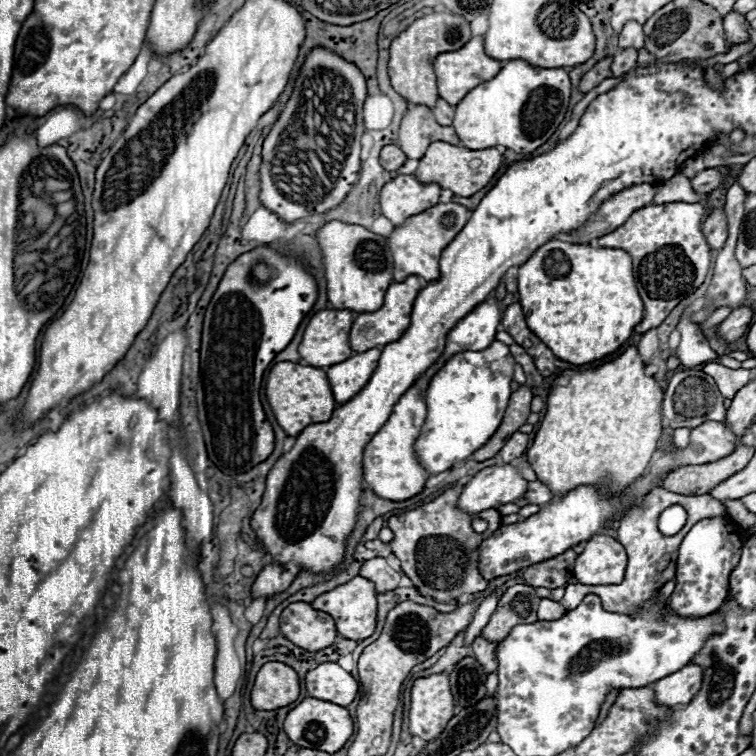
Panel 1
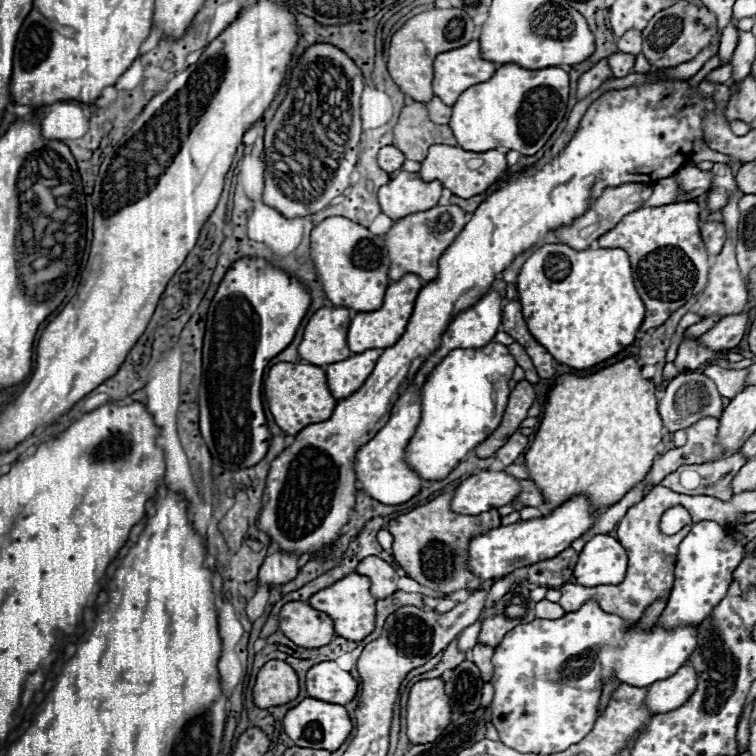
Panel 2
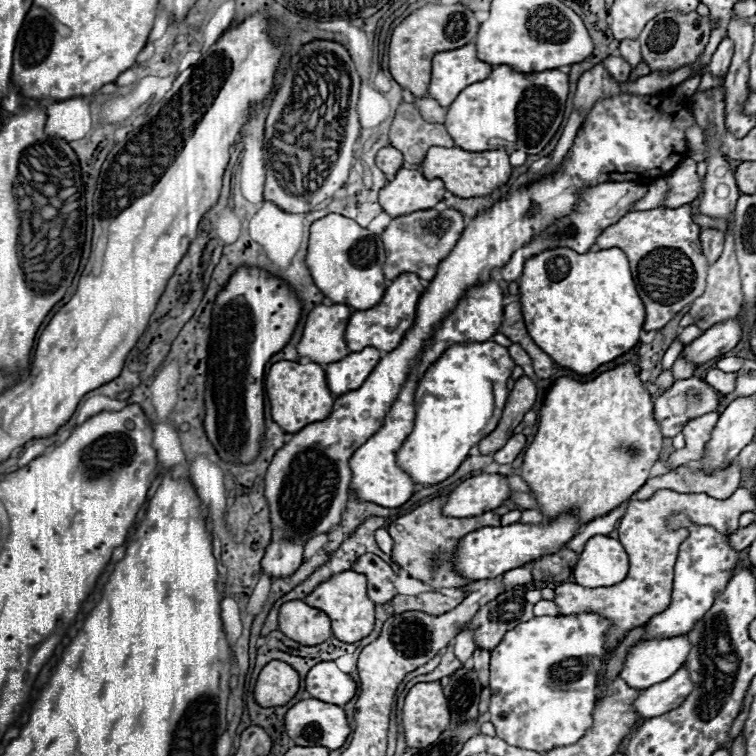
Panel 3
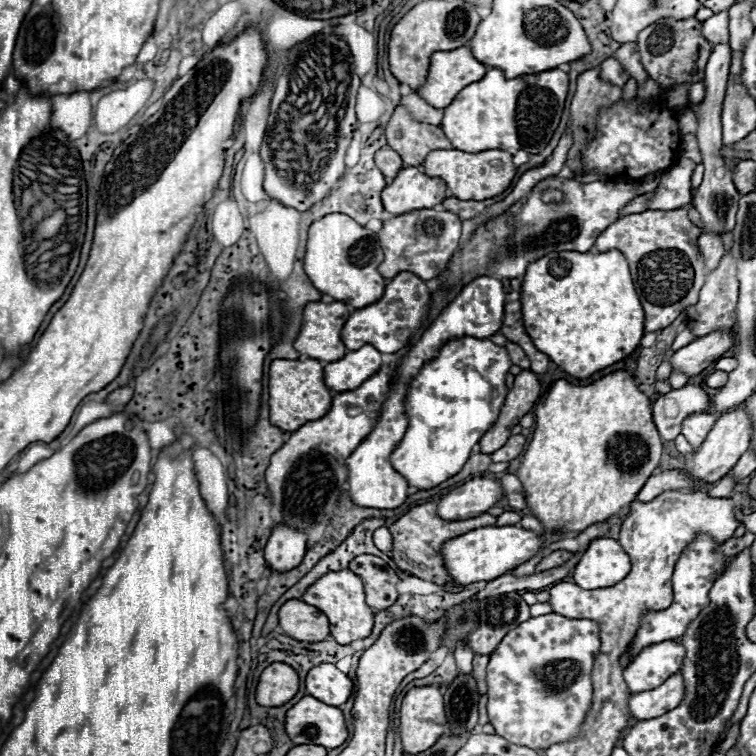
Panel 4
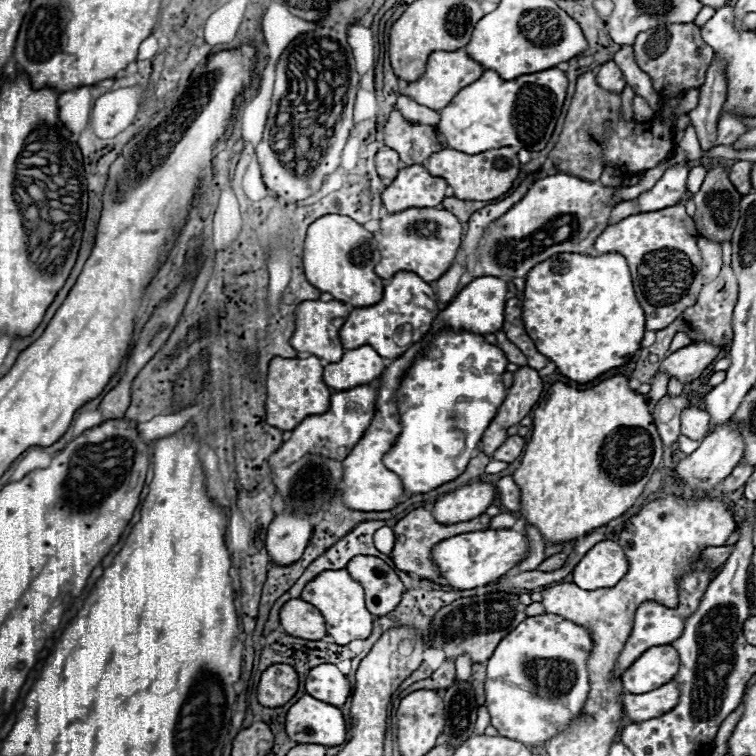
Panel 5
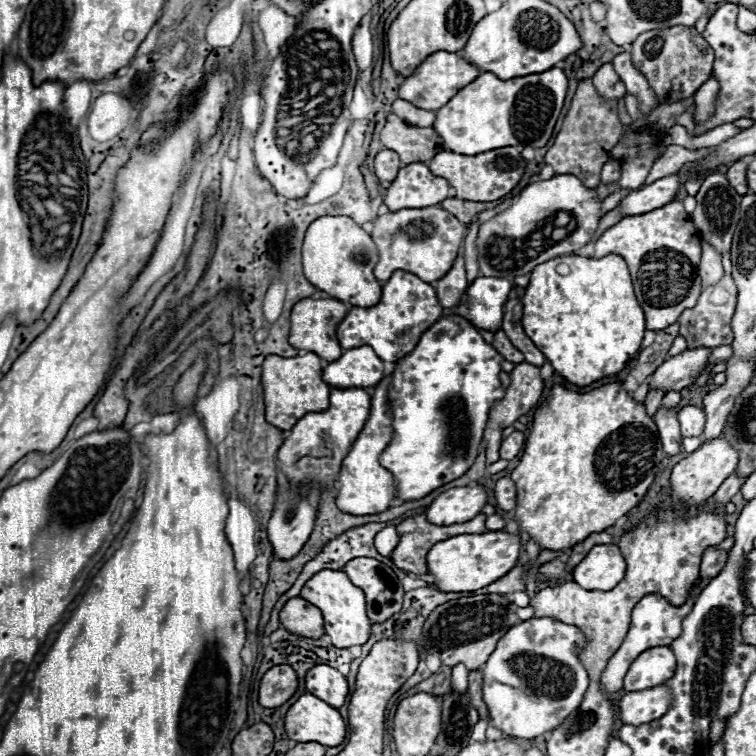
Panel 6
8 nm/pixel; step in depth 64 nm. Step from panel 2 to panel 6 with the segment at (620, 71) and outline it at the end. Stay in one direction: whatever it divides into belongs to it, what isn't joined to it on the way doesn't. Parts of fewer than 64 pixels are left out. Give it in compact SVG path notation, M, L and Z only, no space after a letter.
M604 64L598 68L598 72L592 78L598 94L606 100L622 100L626 96L626 88L622 86L622 80L618 74L614 74L614 68L610 64Z

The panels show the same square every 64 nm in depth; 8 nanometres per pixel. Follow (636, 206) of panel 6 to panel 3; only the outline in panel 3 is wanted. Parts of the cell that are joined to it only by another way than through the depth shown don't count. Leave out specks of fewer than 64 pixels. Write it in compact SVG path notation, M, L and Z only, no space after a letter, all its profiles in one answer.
M684 158L668 176L668 194L662 202L664 208L678 208L690 204L698 198L702 190L702 180L696 176L696 162L692 158Z

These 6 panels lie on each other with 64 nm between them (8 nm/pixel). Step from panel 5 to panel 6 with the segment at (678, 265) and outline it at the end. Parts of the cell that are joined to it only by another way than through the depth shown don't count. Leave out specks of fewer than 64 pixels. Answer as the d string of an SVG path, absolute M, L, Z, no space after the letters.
M672 200L646 214L626 216L608 228L596 242L594 256L604 258L608 254L618 254L628 262L638 302L646 314L648 330L664 330L674 324L686 308L696 306L700 296L696 270L702 254L702 242L680 200Z

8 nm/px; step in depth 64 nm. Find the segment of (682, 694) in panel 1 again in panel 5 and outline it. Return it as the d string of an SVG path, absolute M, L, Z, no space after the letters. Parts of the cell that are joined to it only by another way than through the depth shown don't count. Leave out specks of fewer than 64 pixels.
M674 680L644 694L624 694L622 702L624 714L630 722L658 718L666 714L666 710L672 710L676 704L678 704L678 688L674 686Z

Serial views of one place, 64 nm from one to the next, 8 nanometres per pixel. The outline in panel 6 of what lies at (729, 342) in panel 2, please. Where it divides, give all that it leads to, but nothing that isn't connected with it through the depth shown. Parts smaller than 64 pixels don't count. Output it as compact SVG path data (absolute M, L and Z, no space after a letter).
M694 348L686 350L670 360L666 360L662 366L656 368L652 374L648 386L650 390L682 390L692 384L696 372L704 366L706 358L710 354L710 348Z

